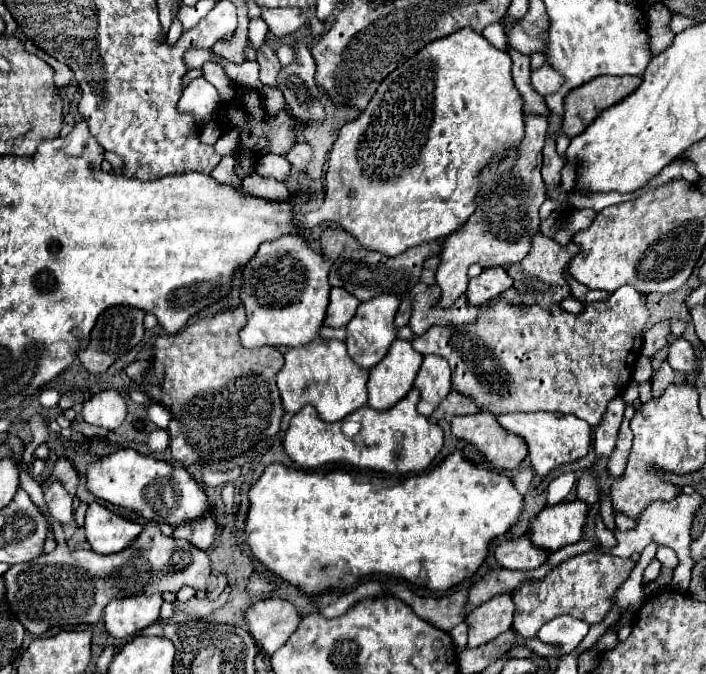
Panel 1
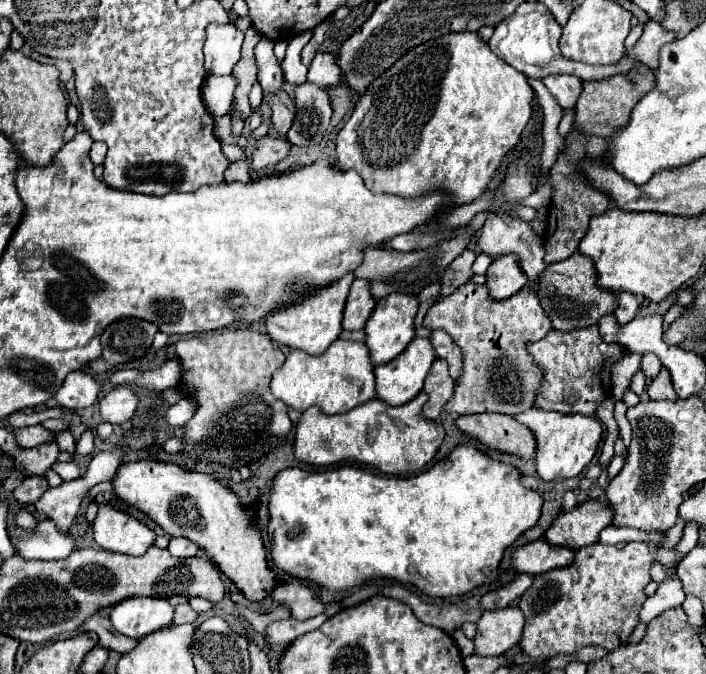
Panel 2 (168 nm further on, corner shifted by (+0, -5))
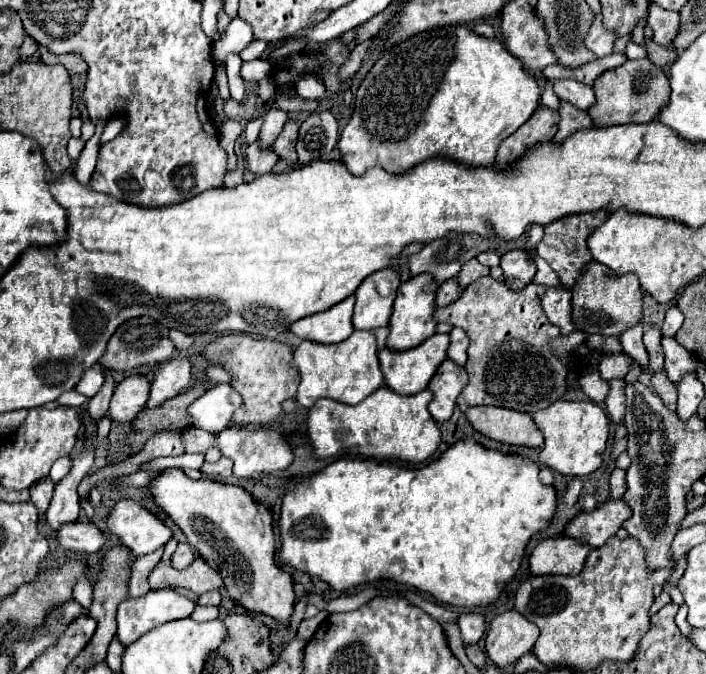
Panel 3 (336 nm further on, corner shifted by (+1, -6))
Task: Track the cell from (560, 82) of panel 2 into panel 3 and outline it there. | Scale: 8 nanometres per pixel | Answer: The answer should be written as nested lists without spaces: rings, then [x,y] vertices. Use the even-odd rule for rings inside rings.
[[[552,80],[552,88],[560,100],[566,100],[580,110],[588,110],[594,104],[592,86],[586,86],[578,80]]]

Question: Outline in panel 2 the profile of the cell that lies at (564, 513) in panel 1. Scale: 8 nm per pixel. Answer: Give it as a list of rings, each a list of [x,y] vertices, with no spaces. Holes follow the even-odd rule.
[[[585,501],[573,511],[561,513],[547,529],[545,539],[573,551],[599,541],[601,529],[613,523],[613,507],[603,501]]]

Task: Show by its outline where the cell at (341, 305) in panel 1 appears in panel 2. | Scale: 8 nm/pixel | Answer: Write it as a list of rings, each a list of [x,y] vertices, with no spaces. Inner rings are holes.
[[[355,279],[351,285],[351,293],[345,305],[345,315],[343,315],[343,329],[347,331],[357,331],[363,329],[367,319],[371,317],[375,309],[375,299],[369,295],[369,281],[365,279]]]

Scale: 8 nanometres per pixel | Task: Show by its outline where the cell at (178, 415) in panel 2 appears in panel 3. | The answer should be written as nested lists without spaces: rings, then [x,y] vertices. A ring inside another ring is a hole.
[[[216,384],[188,406],[188,418],[192,426],[218,434],[228,426],[230,416],[240,406],[240,402],[242,398],[236,394],[236,390],[232,390],[232,386]]]

